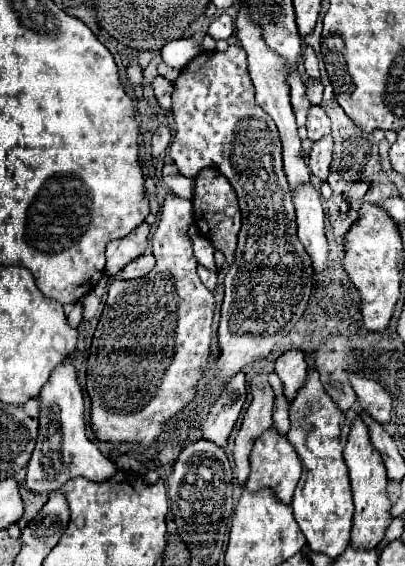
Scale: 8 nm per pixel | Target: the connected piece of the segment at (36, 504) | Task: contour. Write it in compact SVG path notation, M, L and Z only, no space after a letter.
M21 490L21 498L23 498L23 504L25 504L25 512L17 520L17 526L23 530L29 524L29 520L39 514L39 510L45 506L45 502L49 500L49 496L45 496L45 494L31 494L27 490Z

